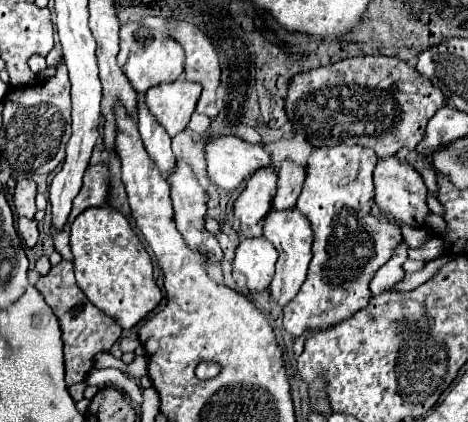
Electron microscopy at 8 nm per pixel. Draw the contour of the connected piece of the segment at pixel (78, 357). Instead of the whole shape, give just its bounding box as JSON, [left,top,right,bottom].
[36,261,122,387]

